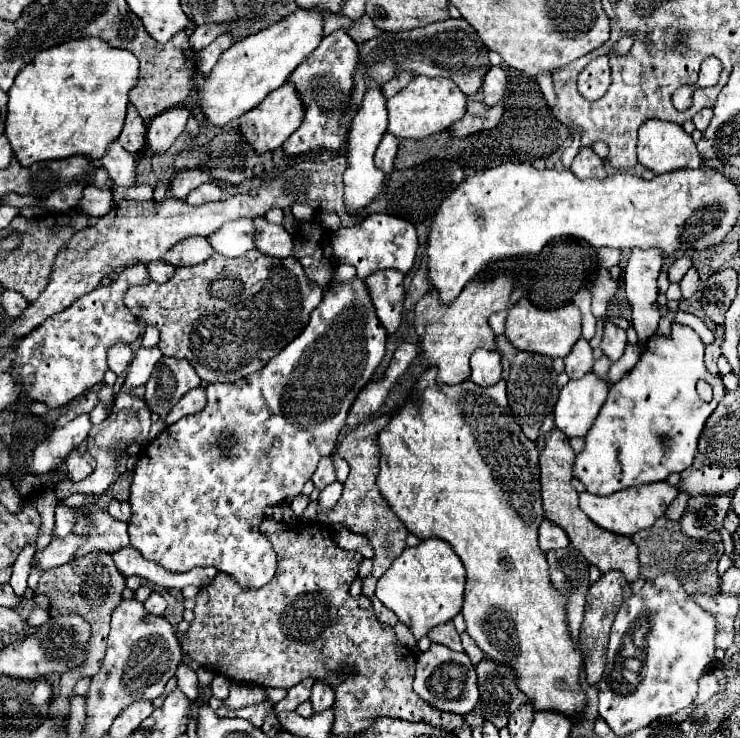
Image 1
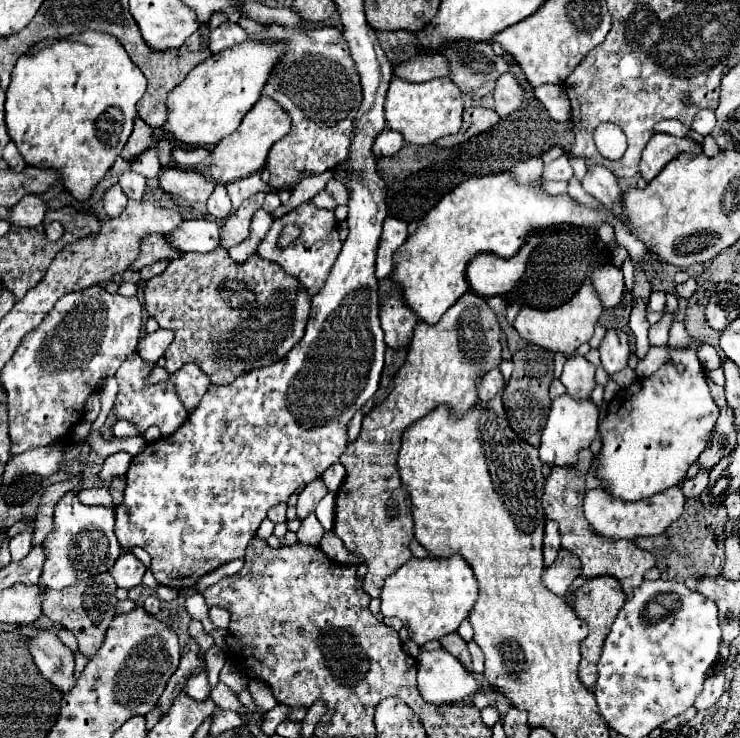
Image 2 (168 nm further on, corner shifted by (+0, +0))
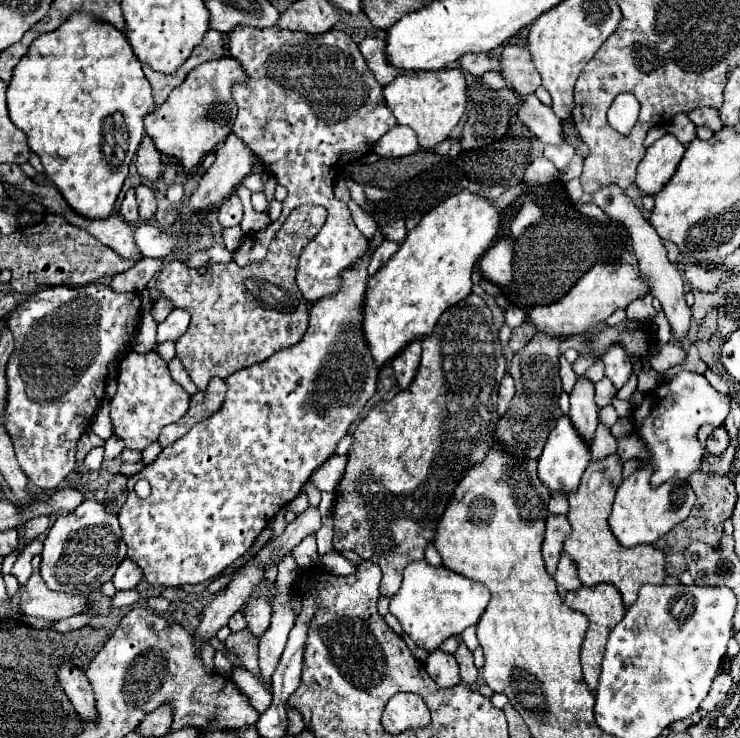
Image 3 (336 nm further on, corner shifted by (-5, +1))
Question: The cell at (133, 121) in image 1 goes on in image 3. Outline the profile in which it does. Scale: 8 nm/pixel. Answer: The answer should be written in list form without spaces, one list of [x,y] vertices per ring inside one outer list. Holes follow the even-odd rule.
[[[147,135],[143,137],[143,141],[139,145],[135,165],[137,165],[137,173],[141,175],[141,179],[145,183],[153,183],[161,175],[161,155]]]

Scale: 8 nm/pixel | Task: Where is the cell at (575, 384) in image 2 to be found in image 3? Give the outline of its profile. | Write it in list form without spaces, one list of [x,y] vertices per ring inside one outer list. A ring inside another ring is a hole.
[[[577,379],[575,389],[571,393],[571,411],[569,419],[573,421],[573,427],[577,433],[591,445],[593,433],[599,425],[597,419],[597,405],[593,401],[593,383],[587,379]]]

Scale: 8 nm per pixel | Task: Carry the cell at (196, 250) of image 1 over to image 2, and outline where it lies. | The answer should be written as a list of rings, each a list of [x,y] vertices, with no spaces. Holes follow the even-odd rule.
[[[150,234],[150,236],[144,238],[140,256],[132,264],[132,270],[140,270],[142,266],[156,264],[156,262],[162,262],[162,260],[174,260],[178,256],[182,256],[182,252],[174,250],[174,246],[168,242],[168,238],[164,238],[160,234]]]

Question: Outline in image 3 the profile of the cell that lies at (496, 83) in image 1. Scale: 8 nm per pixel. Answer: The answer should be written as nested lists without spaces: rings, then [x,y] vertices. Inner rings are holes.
[[[525,95],[525,103],[517,111],[523,125],[543,143],[543,145],[561,145],[565,143],[561,119],[553,113],[551,107],[543,105],[535,95]]]

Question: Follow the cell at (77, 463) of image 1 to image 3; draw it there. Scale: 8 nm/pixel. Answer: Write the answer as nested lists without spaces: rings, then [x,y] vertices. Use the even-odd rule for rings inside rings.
[[[83,501],[73,513],[61,515],[47,533],[41,551],[41,575],[49,589],[67,595],[89,595],[105,581],[113,579],[117,565],[127,557],[117,517],[107,513],[101,503]]]

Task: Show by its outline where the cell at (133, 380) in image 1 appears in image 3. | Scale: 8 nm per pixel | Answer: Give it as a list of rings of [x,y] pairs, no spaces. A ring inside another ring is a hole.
[[[181,309],[171,311],[169,317],[163,323],[159,323],[157,343],[161,343],[161,341],[177,341],[177,337],[181,337],[187,331],[189,321],[191,321],[191,317],[189,317],[189,313],[185,309],[183,311]]]

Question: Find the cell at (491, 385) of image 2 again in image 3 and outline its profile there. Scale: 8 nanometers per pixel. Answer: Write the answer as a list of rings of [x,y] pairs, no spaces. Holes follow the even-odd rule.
[[[507,373],[499,385],[499,403],[497,403],[497,411],[499,415],[503,417],[511,405],[511,399],[513,399],[513,393],[515,393],[515,387],[513,387],[513,377]]]

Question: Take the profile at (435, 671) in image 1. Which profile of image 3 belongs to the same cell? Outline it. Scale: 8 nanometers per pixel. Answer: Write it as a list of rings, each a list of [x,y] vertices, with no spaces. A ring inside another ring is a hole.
[[[441,649],[429,653],[429,657],[425,661],[425,669],[439,687],[453,687],[453,685],[461,683],[455,657]]]

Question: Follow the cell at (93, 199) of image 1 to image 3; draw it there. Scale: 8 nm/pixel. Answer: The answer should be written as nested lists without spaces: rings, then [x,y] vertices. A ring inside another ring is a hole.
[[[129,189],[123,203],[121,203],[121,219],[123,221],[129,221],[129,223],[135,223],[139,219],[139,213],[137,213],[137,201],[135,201],[135,191]]]

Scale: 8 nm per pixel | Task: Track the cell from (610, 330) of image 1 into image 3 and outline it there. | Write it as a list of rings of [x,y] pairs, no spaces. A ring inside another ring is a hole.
[[[613,345],[613,349],[609,349],[603,355],[603,363],[605,363],[605,375],[611,379],[613,387],[621,389],[629,381],[633,371],[627,351],[621,345]]]

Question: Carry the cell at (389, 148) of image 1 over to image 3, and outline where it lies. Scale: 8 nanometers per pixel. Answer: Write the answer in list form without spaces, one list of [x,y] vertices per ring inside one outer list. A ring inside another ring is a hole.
[[[395,125],[389,133],[385,133],[377,143],[375,143],[375,153],[379,157],[407,157],[413,155],[419,149],[417,135],[409,127]]]

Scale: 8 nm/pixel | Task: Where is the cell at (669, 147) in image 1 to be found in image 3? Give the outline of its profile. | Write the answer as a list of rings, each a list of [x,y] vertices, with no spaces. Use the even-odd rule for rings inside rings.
[[[665,133],[657,139],[637,165],[635,185],[643,195],[655,195],[661,187],[675,175],[679,161],[683,159],[685,147],[675,139],[675,135]]]

